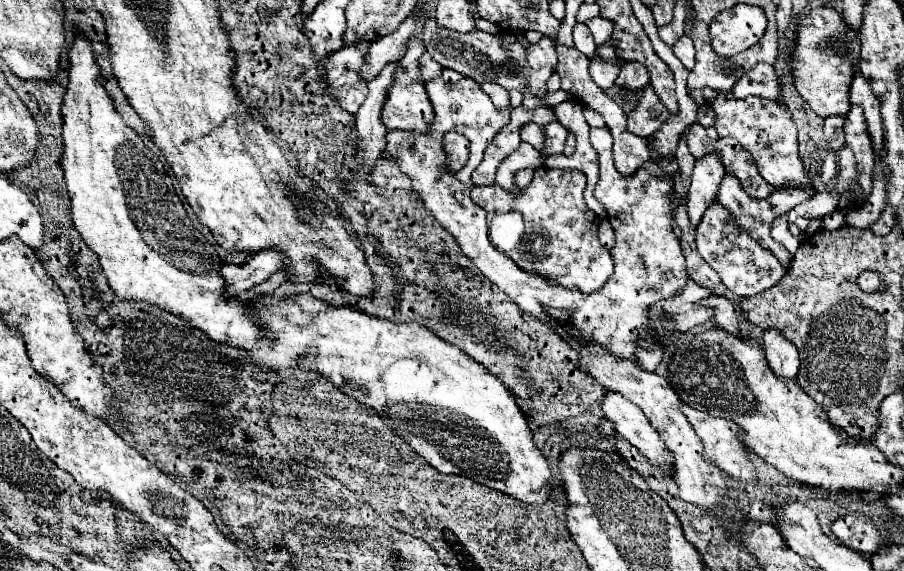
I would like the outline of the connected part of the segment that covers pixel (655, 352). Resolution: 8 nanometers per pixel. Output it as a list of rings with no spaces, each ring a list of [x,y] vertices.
[[[656,344],[650,352],[638,348],[638,350],[636,350],[636,360],[638,360],[638,364],[640,364],[644,370],[652,372],[652,370],[656,370],[656,366],[658,366],[660,360],[662,360],[662,348],[660,348],[658,344]]]

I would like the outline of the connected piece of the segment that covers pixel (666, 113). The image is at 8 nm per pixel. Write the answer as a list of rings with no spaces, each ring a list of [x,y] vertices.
[[[646,86],[636,108],[628,112],[628,130],[632,130],[636,136],[648,138],[660,130],[670,120],[670,116],[670,110],[662,104],[652,86]]]

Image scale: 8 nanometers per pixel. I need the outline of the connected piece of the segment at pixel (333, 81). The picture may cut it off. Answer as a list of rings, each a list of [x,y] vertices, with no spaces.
[[[368,38],[332,52],[326,62],[326,82],[332,86],[332,94],[340,100],[340,106],[350,114],[356,114],[368,96],[368,84],[360,78],[360,68],[366,64],[372,42]]]

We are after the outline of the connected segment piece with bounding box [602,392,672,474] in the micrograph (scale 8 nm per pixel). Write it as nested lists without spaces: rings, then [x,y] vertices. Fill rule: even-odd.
[[[608,392],[606,398],[602,400],[602,410],[606,418],[614,422],[614,430],[618,436],[626,438],[640,452],[644,452],[648,460],[662,466],[670,474],[672,456],[664,448],[664,442],[660,440],[658,432],[652,428],[652,424],[636,404],[632,404],[630,400],[624,400],[624,396],[616,392]]]

